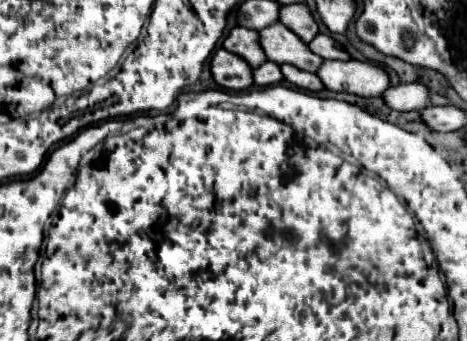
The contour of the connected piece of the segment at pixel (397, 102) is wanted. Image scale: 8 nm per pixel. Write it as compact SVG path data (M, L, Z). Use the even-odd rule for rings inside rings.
M399 84L399 86L391 86L385 94L383 94L385 102L399 112L407 112L407 110L423 110L429 106L431 100L431 90L425 84Z

